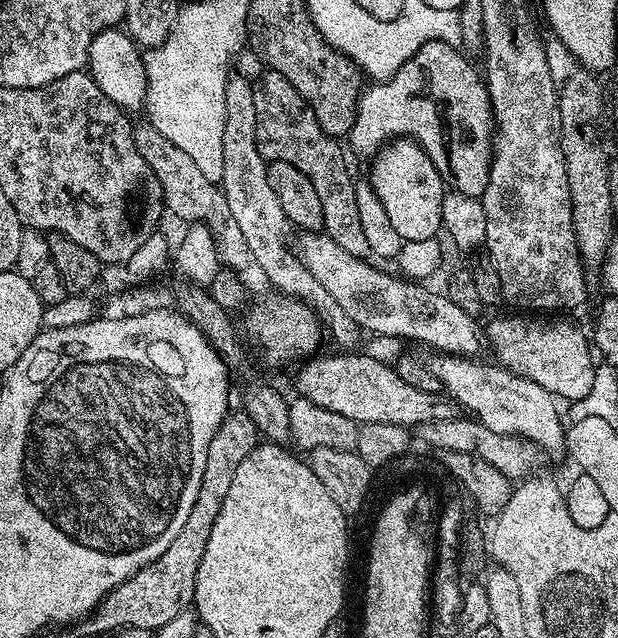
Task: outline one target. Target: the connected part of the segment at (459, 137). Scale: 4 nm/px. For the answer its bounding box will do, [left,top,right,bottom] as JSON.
[347,40,493,198]

